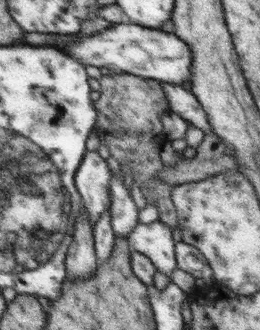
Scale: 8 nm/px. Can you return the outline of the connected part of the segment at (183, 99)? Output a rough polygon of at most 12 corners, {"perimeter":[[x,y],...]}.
{"perimeter":[[163,83],[169,110],[204,133],[207,115],[191,92]]}

